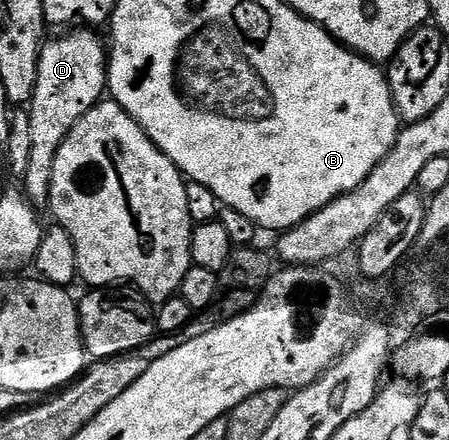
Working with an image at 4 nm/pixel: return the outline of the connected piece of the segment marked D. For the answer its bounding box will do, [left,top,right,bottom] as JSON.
[24,30,108,206]

